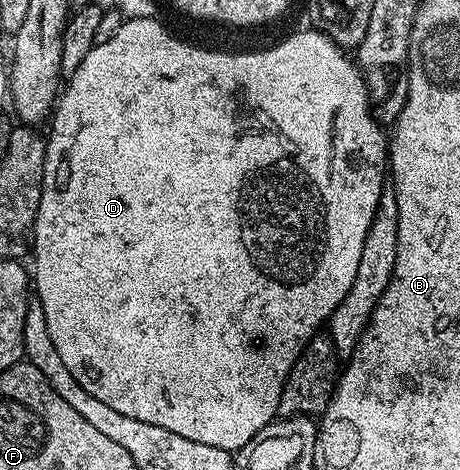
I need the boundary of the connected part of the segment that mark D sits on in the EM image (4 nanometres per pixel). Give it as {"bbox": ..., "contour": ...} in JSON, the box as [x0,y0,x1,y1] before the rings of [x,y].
{"bbox":[32,17,388,454],"contour":[[[144,17],[144,18],[136,18],[136,19],[135,19],[135,20],[131,20],[131,19],[123,19],[123,20],[122,20],[122,21],[121,21],[121,23],[119,23],[119,25],[118,25],[118,29],[116,29],[116,34],[115,34],[115,35],[113,35],[113,37],[112,37],[112,38],[108,38],[108,42],[107,42],[107,43],[101,43],[101,44],[99,44],[99,45],[96,45],[96,46],[94,46],[94,48],[93,48],[93,49],[92,49],[92,50],[88,50],[88,54],[87,54],[87,56],[86,56],[86,57],[85,57],[85,58],[84,58],[84,62],[80,62],[80,66],[76,66],[76,70],[75,70],[75,71],[74,71],[74,73],[72,73],[72,75],[70,75],[70,76],[69,76],[69,78],[68,78],[68,79],[67,79],[67,80],[66,80],[66,81],[65,81],[65,84],[64,84],[64,87],[63,87],[63,88],[62,88],[62,89],[61,89],[61,92],[60,92],[60,95],[59,95],[59,97],[58,97],[58,99],[57,99],[57,101],[56,101],[56,103],[55,103],[55,105],[54,105],[54,107],[53,107],[53,109],[52,109],[52,119],[51,119],[51,120],[50,120],[50,121],[49,121],[49,124],[50,124],[50,123],[51,123],[51,124],[50,124],[50,132],[49,132],[49,131],[48,131],[48,135],[47,135],[47,136],[46,136],[46,157],[45,157],[45,158],[44,158],[44,182],[43,182],[43,183],[42,183],[42,193],[41,193],[41,194],[40,194],[40,206],[39,206],[39,207],[38,207],[38,213],[37,213],[37,214],[36,214],[36,222],[35,222],[35,223],[34,223],[34,234],[33,234],[33,237],[32,237],[32,257],[33,257],[33,256],[34,256],[34,268],[33,268],[33,264],[32,264],[32,288],[33,288],[33,291],[34,291],[34,292],[35,292],[35,293],[36,293],[36,298],[37,298],[37,299],[38,299],[38,301],[39,301],[39,302],[40,302],[40,306],[41,306],[41,307],[42,307],[42,309],[43,309],[43,310],[44,310],[44,322],[48,322],[48,334],[52,334],[52,343],[54,343],[54,345],[56,345],[56,351],[57,351],[57,352],[59,352],[59,353],[60,353],[60,362],[64,362],[64,366],[68,366],[68,371],[70,371],[70,372],[71,372],[71,374],[72,374],[72,378],[76,378],[76,382],[80,382],[80,386],[84,386],[84,390],[88,390],[88,394],[92,394],[92,398],[100,398],[100,402],[104,402],[104,403],[105,403],[105,404],[107,404],[107,406],[112,406],[112,410],[116,410],[116,411],[118,411],[118,412],[119,412],[119,413],[120,413],[120,414],[125,414],[125,416],[127,416],[127,418],[136,418],[136,419],[138,419],[138,420],[139,420],[139,421],[140,421],[140,422],[152,422],[152,426],[164,426],[164,430],[172,430],[172,434],[181,434],[181,435],[182,435],[182,437],[184,437],[184,438],[189,438],[189,440],[191,440],[191,442],[204,442],[204,443],[205,443],[205,445],[207,445],[207,446],[220,446],[220,450],[224,450],[224,451],[225,451],[225,452],[229,452],[229,453],[231,453],[231,454],[236,454],[236,453],[237,453],[237,452],[238,452],[238,451],[239,451],[239,450],[241,450],[241,448],[243,448],[243,447],[244,447],[244,445],[246,445],[246,444],[247,444],[247,443],[248,443],[248,442],[252,442],[252,438],[256,438],[256,434],[260,434],[260,430],[264,430],[264,426],[268,426],[268,425],[269,425],[269,424],[271,424],[271,423],[272,423],[272,422],[273,422],[273,420],[275,420],[275,418],[276,418],[276,417],[277,417],[277,416],[278,416],[278,407],[279,407],[279,406],[280,406],[280,398],[281,398],[281,397],[282,397],[282,387],[283,387],[283,386],[284,386],[284,382],[285,382],[285,381],[286,381],[286,379],[287,379],[287,378],[288,378],[288,374],[289,374],[289,373],[290,373],[290,371],[291,371],[291,370],[292,370],[292,366],[293,366],[293,365],[294,365],[294,363],[295,363],[295,362],[297,362],[297,360],[298,360],[298,359],[299,359],[299,358],[300,358],[300,354],[301,354],[301,353],[302,353],[302,351],[303,351],[303,350],[305,350],[305,349],[306,349],[306,344],[307,344],[307,342],[309,342],[309,340],[311,340],[311,338],[313,338],[313,337],[314,337],[314,336],[317,336],[317,335],[319,335],[319,332],[320,332],[320,329],[321,329],[321,328],[318,328],[318,327],[320,327],[320,326],[321,326],[321,324],[322,324],[322,327],[323,327],[323,325],[325,325],[325,324],[326,324],[326,323],[327,323],[327,321],[329,321],[329,318],[330,318],[330,316],[331,316],[331,314],[333,314],[333,312],[334,312],[334,311],[335,311],[335,310],[336,310],[336,306],[340,306],[340,305],[341,305],[341,304],[342,304],[342,303],[343,303],[343,302],[344,302],[344,298],[345,298],[345,297],[346,297],[346,295],[347,295],[347,294],[348,294],[348,290],[352,290],[352,282],[356,282],[356,270],[360,270],[360,253],[361,253],[361,252],[363,252],[363,250],[364,250],[364,238],[368,238],[368,226],[372,226],[372,222],[373,222],[373,221],[374,221],[374,215],[375,215],[375,214],[376,214],[376,210],[377,210],[377,209],[378,209],[378,203],[379,203],[379,202],[380,202],[380,194],[381,194],[381,193],[382,193],[382,189],[383,189],[383,188],[385,188],[385,187],[387,187],[387,184],[388,184],[388,132],[387,132],[387,129],[386,129],[386,128],[385,128],[385,127],[383,127],[383,125],[381,125],[381,124],[379,124],[379,123],[378,123],[378,121],[377,121],[377,120],[375,120],[375,118],[374,118],[374,114],[373,114],[373,111],[372,111],[372,105],[371,105],[371,103],[370,103],[370,95],[369,95],[369,94],[368,94],[368,90],[367,90],[367,89],[366,89],[366,83],[365,83],[365,82],[364,82],[364,78],[363,78],[363,77],[362,77],[362,74],[361,74],[361,72],[359,72],[359,71],[358,71],[358,65],[357,65],[357,63],[355,63],[355,61],[354,61],[354,60],[353,60],[353,59],[351,59],[351,57],[350,57],[350,60],[349,60],[349,58],[348,58],[348,57],[346,57],[346,56],[349,56],[349,55],[347,55],[347,53],[346,53],[346,52],[345,52],[345,51],[343,51],[343,49],[341,49],[341,48],[339,48],[339,47],[338,47],[338,45],[337,45],[337,44],[335,44],[335,43],[334,43],[334,41],[333,41],[333,40],[330,40],[330,39],[329,39],[329,38],[327,38],[327,36],[325,36],[325,34],[323,34],[323,33],[322,33],[322,32],[320,32],[320,31],[317,31],[317,30],[311,30],[311,32],[294,32],[294,33],[292,33],[292,34],[291,34],[291,36],[290,36],[290,37],[288,37],[288,38],[287,38],[287,40],[282,40],[282,41],[280,41],[280,42],[279,42],[279,44],[274,44],[274,45],[272,45],[272,46],[271,46],[271,48],[266,48],[266,49],[264,49],[264,50],[263,50],[263,52],[217,52],[217,50],[216,50],[216,49],[214,49],[214,48],[197,48],[197,46],[196,46],[196,45],[194,45],[194,44],[189,44],[189,42],[188,42],[188,41],[186,41],[186,40],[181,40],[181,38],[180,38],[180,37],[178,37],[178,36],[173,36],[173,34],[172,34],[172,33],[170,33],[170,32],[169,32],[169,30],[168,30],[168,29],[166,29],[166,28],[165,28],[165,26],[164,26],[164,25],[162,25],[162,24],[161,24],[161,22],[160,22],[160,21],[159,21],[159,20],[160,20],[160,19],[158,19],[158,18],[155,18],[155,17]]]}

